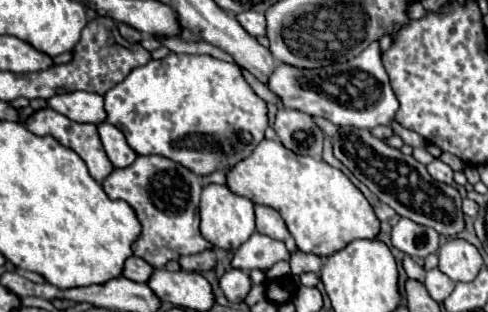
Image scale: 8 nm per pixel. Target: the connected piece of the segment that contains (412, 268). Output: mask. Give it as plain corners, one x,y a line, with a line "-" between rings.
405,256
405,258
403,258
403,268
405,268
405,272
407,272
407,276
409,276
411,280
417,280
417,282
423,282
423,280
425,280
425,270
423,270
423,266
419,266
417,262
413,262
411,256

